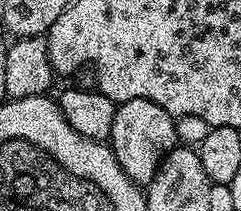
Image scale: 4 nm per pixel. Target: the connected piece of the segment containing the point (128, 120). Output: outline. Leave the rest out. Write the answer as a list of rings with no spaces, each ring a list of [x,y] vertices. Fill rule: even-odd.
[[[146,98],[127,100],[118,105],[109,142],[123,172],[127,172],[129,179],[136,182],[138,186],[148,187],[153,181],[155,172],[160,168],[161,161],[174,146],[178,145],[176,125],[178,126],[178,123],[173,115]]]

